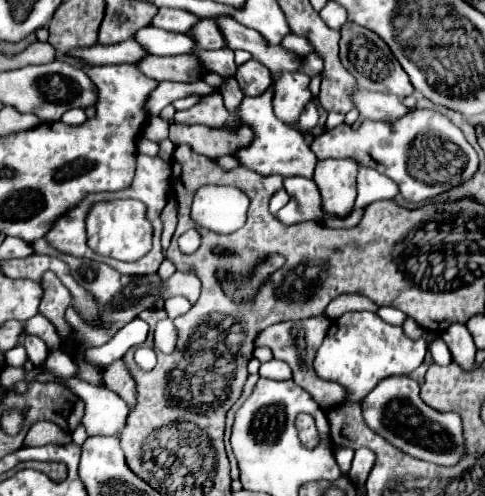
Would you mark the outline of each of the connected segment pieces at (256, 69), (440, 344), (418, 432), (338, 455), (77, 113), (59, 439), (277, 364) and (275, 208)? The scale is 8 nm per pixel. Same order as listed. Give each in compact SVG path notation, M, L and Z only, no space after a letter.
M249 60L243 66L239 66L235 80L243 88L245 96L261 96L273 84L273 76L269 68L257 60Z
M437 338L435 342L431 342L429 344L429 350L431 350L431 354L433 354L433 360L437 362L437 364L441 364L441 366L447 366L447 364L451 364L451 352L449 352L449 348L447 348L447 344L441 340L441 338Z
M391 376L381 380L363 398L365 422L387 442L403 452L439 466L455 466L465 456L463 422L457 412L435 412L419 396L419 384L409 376Z
M339 448L339 450L335 452L335 460L337 460L337 464L341 466L341 470L343 470L345 474L347 474L349 468L351 468L353 454L355 454L355 450L351 450L351 448Z
M71 108L61 116L61 122L65 122L65 124L83 124L85 118L87 116L85 116L85 112L81 108Z
M35 422L27 436L25 436L25 446L43 446L43 444L67 444L71 442L71 434L61 430L53 422Z
M273 358L265 364L261 364L261 376L267 378L267 374L271 374L275 380L289 380L291 378L291 368L285 362Z
M279 190L279 192L271 198L271 202L269 202L269 210L271 210L273 214L277 214L287 202L289 202L289 194L287 194L285 190Z

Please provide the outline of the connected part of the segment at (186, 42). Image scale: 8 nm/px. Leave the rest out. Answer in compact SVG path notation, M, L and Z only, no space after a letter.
M147 26L137 32L137 42L147 48L147 52L157 56L175 56L175 54L191 54L195 50L195 38L191 34L169 32L163 28Z

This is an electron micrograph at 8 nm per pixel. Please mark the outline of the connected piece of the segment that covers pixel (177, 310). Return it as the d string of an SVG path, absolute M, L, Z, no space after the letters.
M173 296L173 298L167 298L165 300L165 310L169 314L169 318L177 318L181 314L185 314L187 310L191 308L191 302L183 296Z

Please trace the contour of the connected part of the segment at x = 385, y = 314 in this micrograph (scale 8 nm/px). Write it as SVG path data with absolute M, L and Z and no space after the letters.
M391 306L379 308L377 314L379 314L387 324L393 324L393 326L403 326L403 322L405 322L405 318L407 318L405 312L401 312L401 310L397 310L397 308L391 308Z

